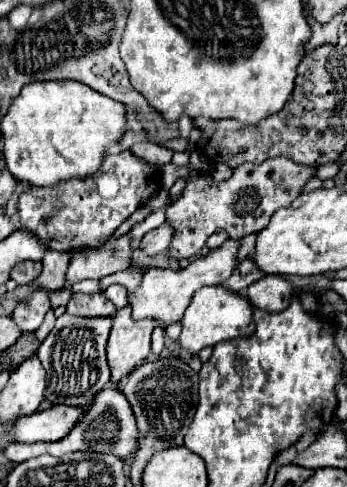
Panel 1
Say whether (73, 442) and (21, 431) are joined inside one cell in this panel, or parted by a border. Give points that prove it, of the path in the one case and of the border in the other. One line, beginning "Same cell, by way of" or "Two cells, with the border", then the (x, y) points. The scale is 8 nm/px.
Two cells, with the border (13, 441), (31, 444), (62, 440), (88, 413), (89, 405)

